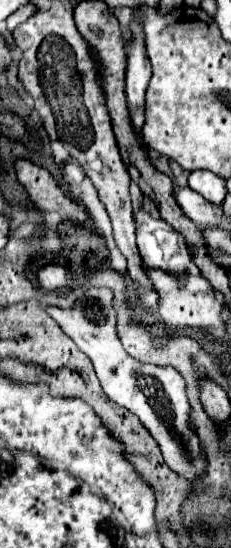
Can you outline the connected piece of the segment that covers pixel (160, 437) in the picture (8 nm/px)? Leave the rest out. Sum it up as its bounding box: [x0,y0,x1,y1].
[46,288,206,480]

